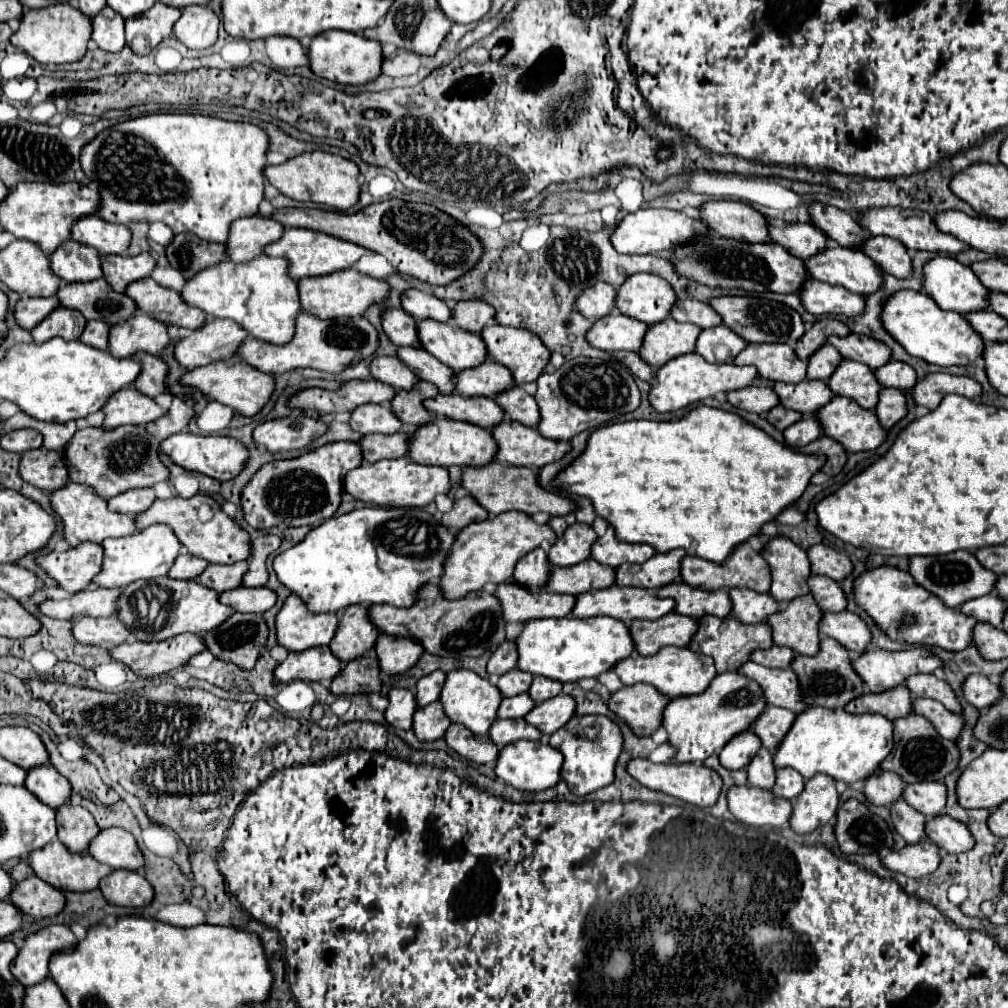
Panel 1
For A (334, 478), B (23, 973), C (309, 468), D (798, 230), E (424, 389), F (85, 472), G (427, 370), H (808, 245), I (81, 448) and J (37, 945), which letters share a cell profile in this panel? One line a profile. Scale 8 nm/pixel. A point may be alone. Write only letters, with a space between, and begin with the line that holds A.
A C
B J
D H
E
F I
G

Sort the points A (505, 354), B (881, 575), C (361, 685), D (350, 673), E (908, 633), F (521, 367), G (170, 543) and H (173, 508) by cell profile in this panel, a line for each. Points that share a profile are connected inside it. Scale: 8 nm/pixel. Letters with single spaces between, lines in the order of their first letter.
A F
B E
C D
G
H

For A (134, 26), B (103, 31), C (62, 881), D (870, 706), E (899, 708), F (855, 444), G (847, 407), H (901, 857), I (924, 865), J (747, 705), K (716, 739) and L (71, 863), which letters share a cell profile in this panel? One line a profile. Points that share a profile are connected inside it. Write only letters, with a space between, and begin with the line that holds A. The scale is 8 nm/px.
A
B
C L
D E
F G
H I
J K

